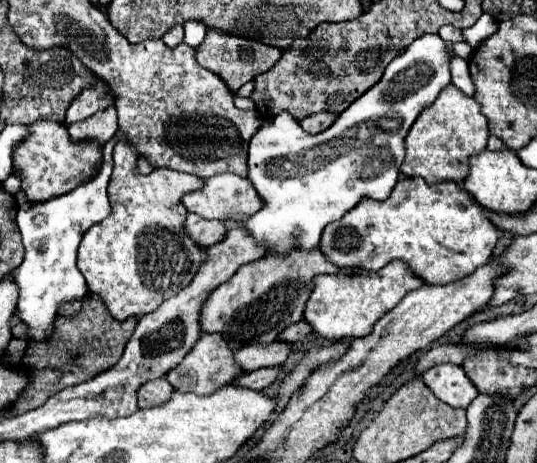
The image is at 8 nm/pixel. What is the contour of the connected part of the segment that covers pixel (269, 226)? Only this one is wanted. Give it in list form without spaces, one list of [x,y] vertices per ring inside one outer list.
[[[445,25],[439,29],[439,35],[427,33],[421,35],[417,41],[413,41],[403,53],[399,53],[399,57],[395,57],[385,67],[383,77],[367,93],[355,99],[349,105],[349,109],[345,109],[337,117],[337,121],[323,133],[317,135],[305,133],[289,113],[279,113],[267,123],[263,123],[249,143],[249,161],[247,161],[249,165],[247,179],[257,189],[263,201],[263,209],[259,209],[251,217],[241,217],[239,221],[225,219],[223,223],[229,227],[231,225],[245,227],[249,235],[261,247],[265,247],[267,255],[285,255],[293,249],[303,249],[303,251],[317,249],[325,225],[343,217],[343,213],[355,207],[363,197],[373,197],[379,201],[387,199],[397,183],[399,165],[403,163],[405,157],[403,141],[407,131],[411,129],[419,111],[423,111],[427,105],[431,105],[431,101],[435,101],[443,85],[447,87],[451,83],[449,51],[443,41],[445,43],[461,41],[461,29],[453,25]]]

